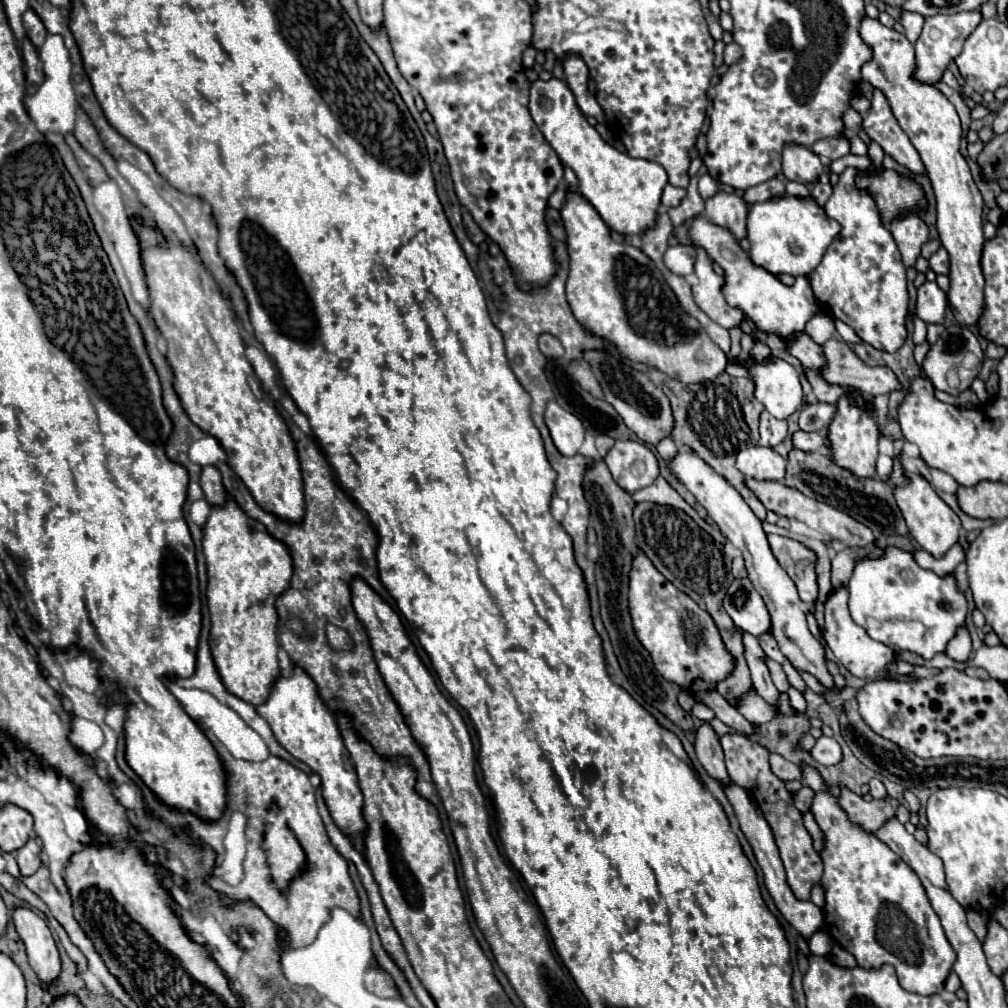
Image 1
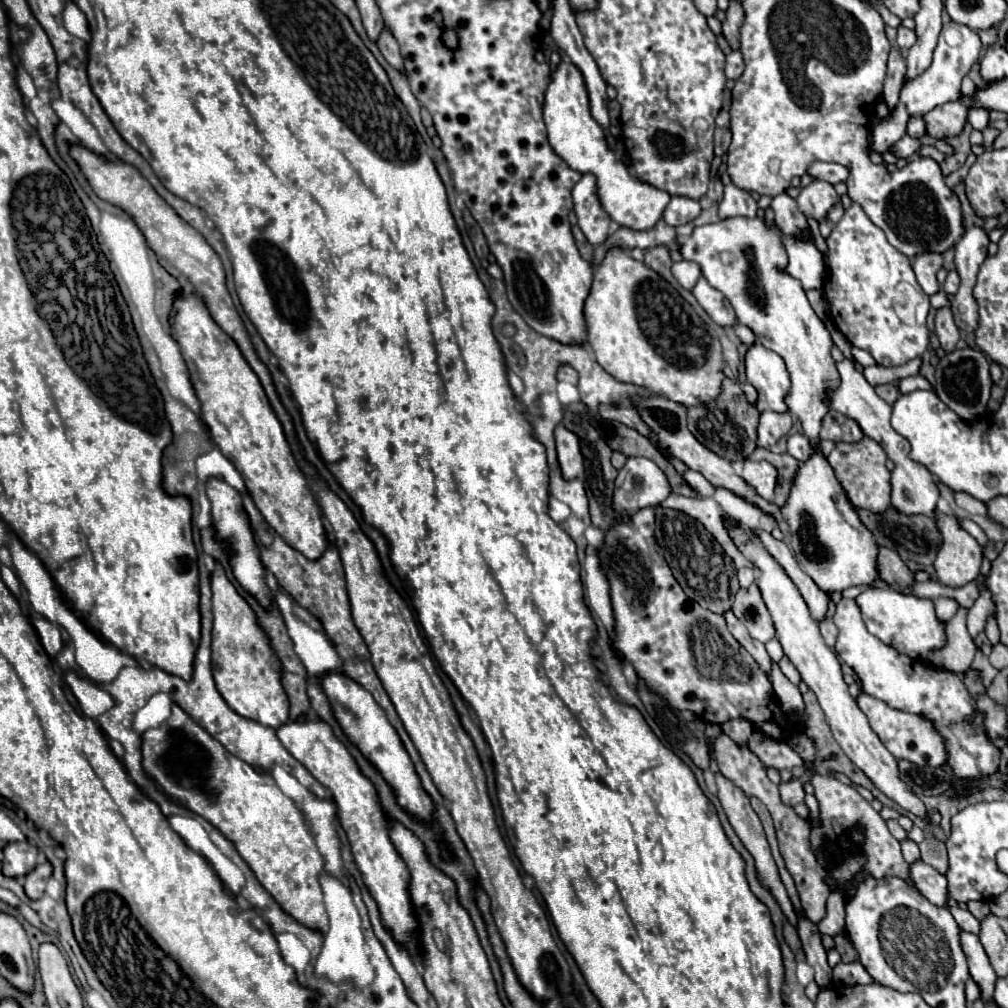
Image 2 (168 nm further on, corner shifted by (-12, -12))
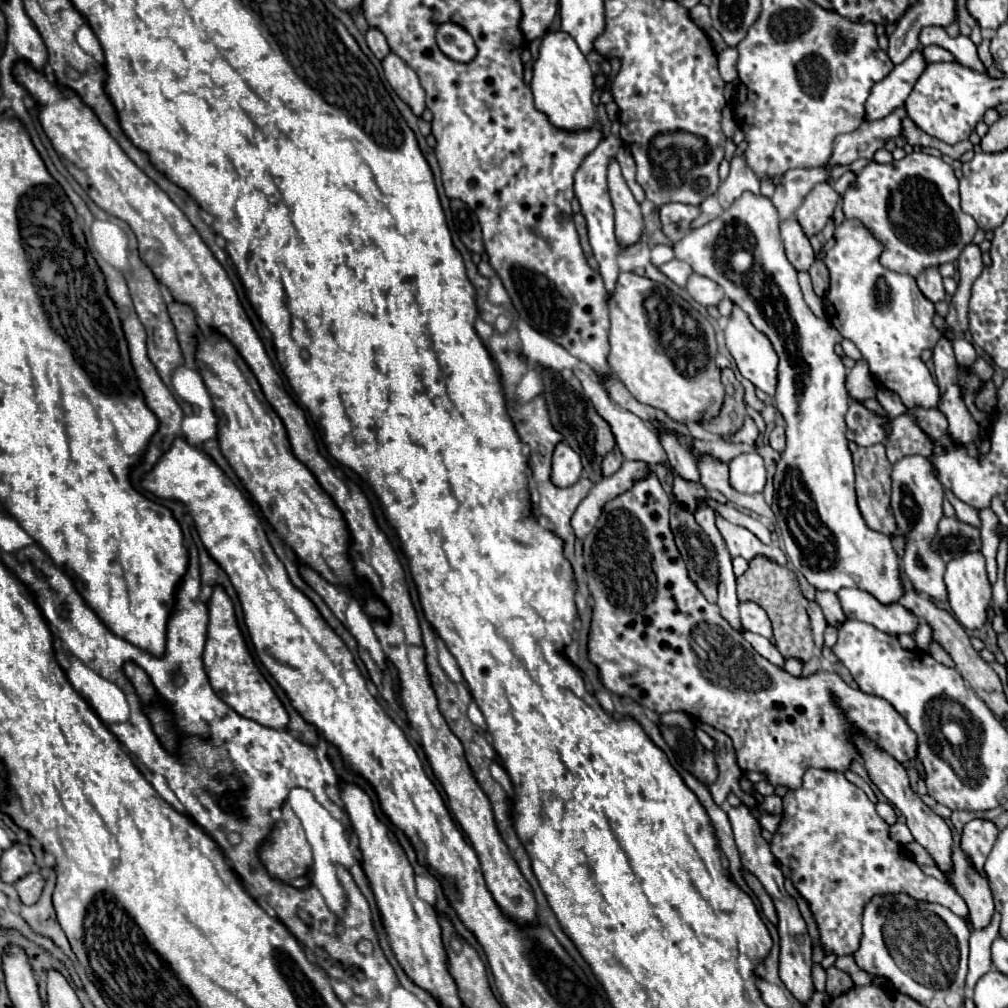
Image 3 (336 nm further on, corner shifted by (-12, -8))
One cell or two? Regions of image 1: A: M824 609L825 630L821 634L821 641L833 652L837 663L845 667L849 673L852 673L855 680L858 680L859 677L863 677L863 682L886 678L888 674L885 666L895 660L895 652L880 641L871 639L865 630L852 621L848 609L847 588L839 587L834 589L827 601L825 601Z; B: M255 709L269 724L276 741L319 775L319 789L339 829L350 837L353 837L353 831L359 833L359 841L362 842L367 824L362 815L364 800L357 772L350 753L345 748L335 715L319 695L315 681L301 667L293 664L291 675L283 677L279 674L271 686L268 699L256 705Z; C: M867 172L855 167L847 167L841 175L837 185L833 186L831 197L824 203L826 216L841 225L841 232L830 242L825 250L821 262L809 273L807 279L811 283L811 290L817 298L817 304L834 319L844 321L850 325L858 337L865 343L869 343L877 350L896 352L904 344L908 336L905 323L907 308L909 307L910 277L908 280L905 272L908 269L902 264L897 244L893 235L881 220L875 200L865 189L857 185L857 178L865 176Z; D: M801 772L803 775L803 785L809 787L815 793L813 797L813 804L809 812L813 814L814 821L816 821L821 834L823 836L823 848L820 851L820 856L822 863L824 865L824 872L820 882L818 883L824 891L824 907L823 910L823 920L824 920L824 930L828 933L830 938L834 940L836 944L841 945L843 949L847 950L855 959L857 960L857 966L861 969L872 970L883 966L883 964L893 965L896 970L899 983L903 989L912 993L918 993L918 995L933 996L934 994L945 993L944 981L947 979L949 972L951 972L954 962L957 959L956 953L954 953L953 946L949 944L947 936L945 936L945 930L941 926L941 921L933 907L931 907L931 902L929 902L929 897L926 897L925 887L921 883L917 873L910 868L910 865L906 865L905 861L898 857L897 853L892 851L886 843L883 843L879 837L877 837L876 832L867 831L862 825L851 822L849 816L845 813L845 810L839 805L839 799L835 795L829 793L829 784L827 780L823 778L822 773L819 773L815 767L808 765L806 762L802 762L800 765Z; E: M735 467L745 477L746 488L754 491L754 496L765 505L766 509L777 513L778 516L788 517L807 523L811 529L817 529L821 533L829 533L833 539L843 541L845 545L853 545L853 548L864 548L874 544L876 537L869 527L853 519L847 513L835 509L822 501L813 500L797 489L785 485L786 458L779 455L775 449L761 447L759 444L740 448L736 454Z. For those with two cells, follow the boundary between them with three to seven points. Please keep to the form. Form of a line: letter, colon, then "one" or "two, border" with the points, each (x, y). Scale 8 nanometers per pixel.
A: one
B: one
C: one
D: one
E: two, border (745, 478), (770, 479), (783, 482)

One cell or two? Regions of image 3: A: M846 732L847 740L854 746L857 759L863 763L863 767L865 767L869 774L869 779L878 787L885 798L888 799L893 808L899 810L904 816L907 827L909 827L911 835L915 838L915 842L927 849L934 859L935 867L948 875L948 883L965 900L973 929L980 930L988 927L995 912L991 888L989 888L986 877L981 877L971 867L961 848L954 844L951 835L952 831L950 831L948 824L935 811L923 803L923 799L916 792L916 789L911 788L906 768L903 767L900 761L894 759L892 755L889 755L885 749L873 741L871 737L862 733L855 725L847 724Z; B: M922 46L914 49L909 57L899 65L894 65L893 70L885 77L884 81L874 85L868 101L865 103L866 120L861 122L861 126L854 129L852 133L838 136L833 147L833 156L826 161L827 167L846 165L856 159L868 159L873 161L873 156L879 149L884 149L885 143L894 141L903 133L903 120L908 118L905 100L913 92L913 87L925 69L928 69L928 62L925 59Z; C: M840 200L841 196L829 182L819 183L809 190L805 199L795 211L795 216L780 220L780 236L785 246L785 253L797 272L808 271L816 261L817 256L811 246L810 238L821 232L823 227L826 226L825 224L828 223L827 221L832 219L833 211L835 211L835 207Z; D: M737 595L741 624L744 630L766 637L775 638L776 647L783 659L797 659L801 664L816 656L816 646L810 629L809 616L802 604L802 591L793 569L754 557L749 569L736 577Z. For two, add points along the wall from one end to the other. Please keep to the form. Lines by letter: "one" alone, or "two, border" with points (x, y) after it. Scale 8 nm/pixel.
A: two, border (954, 844), (950, 848), (951, 866), (948, 874)
B: two, border (903, 105), (897, 105), (880, 118), (866, 119)
C: two, border (795, 215), (804, 233), (809, 238)
D: two, border (740, 601), (746, 599), (754, 600), (762, 608), (770, 621), (773, 637)

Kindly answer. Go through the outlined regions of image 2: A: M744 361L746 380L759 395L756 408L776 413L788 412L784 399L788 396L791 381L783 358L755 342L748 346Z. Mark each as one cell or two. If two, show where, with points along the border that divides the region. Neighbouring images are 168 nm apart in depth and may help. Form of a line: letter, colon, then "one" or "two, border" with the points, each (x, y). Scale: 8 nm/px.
A: one

